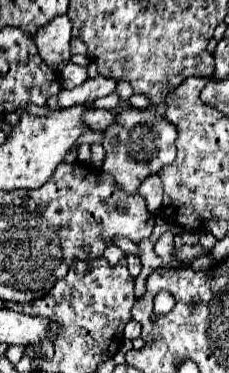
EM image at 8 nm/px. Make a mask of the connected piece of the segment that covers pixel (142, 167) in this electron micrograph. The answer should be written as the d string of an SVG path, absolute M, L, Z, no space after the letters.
M130 107L116 117L114 125L106 129L106 137L102 143L102 147L106 149L102 171L110 173L116 179L116 183L122 187L122 191L132 195L138 191L140 183L148 175L158 173L164 165L170 165L174 161L176 137L178 137L176 125L166 121L162 115L156 115L150 109Z

